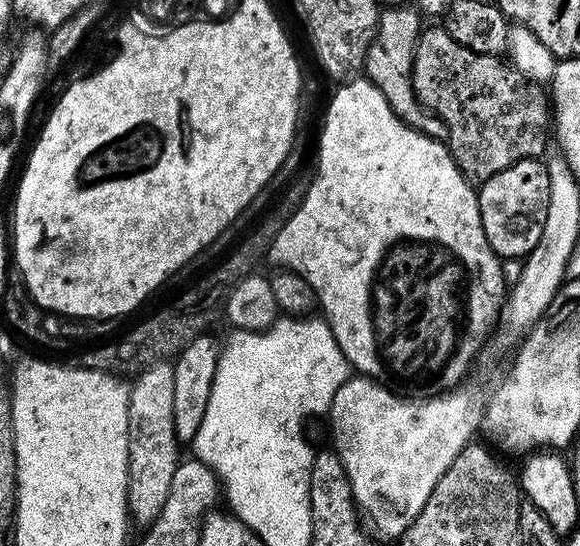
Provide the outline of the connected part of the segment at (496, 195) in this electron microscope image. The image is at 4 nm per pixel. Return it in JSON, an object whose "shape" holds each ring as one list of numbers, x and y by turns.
{"shape":[[542,159,522,160,501,174,493,174,484,184,478,185,479,213,485,230,485,238,496,256,525,258,537,246,537,238,541,238,541,230,545,226,545,210,549,210,549,174,547,165]]}

